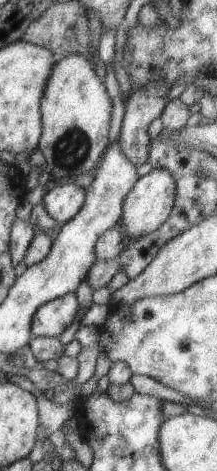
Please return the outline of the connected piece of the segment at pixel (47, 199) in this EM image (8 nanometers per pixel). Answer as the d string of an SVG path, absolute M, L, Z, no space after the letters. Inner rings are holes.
M76 182L52 183L40 203L57 224L67 223L81 209L85 191Z

